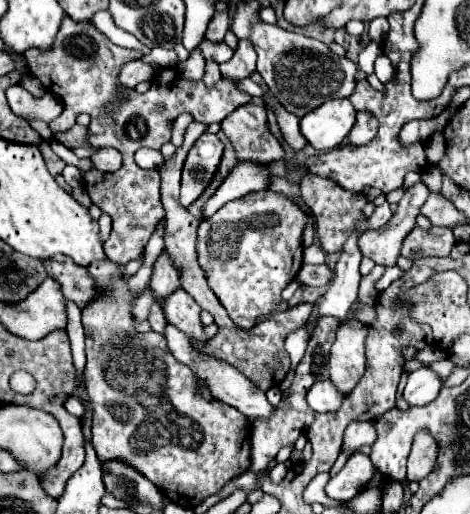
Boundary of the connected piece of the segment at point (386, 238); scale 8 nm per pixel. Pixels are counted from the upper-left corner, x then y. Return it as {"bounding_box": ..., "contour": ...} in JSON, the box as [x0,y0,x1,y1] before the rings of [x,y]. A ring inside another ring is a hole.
{"bounding_box":[358,183,430,267],"contour":[[[424,183],[412,185],[400,199],[398,209],[392,215],[392,219],[388,221],[388,225],[384,225],[376,231],[368,231],[360,237],[358,245],[360,245],[362,255],[372,259],[376,265],[384,265],[384,267],[394,265],[400,255],[402,241],[404,241],[406,233],[410,233],[414,229],[416,215],[420,213],[420,207],[424,205],[428,195],[430,195],[430,191]]]}

